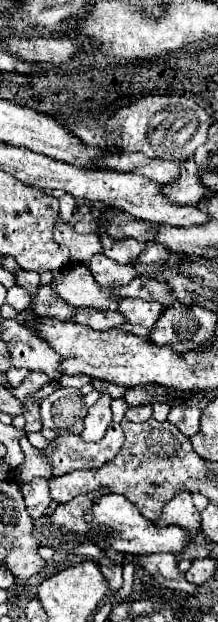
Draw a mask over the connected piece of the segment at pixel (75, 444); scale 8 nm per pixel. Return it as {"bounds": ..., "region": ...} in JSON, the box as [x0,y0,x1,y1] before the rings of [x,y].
{"bounds":[42,422,124,476],"region":[[[112,422],[106,430],[106,436],[96,442],[84,442],[80,436],[58,436],[42,450],[52,466],[52,476],[62,476],[74,470],[98,468],[100,464],[112,460],[124,444],[124,434],[120,424]]]}

